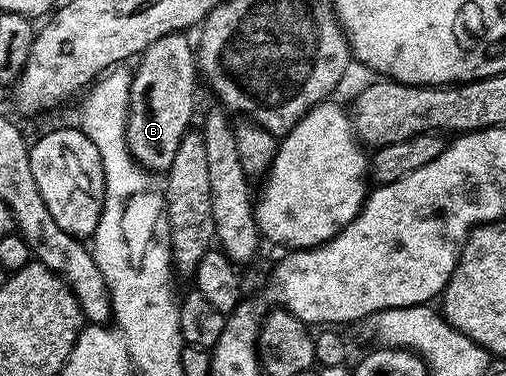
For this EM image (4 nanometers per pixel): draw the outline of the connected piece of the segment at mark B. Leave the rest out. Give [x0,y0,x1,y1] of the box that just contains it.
[127,33,197,173]

